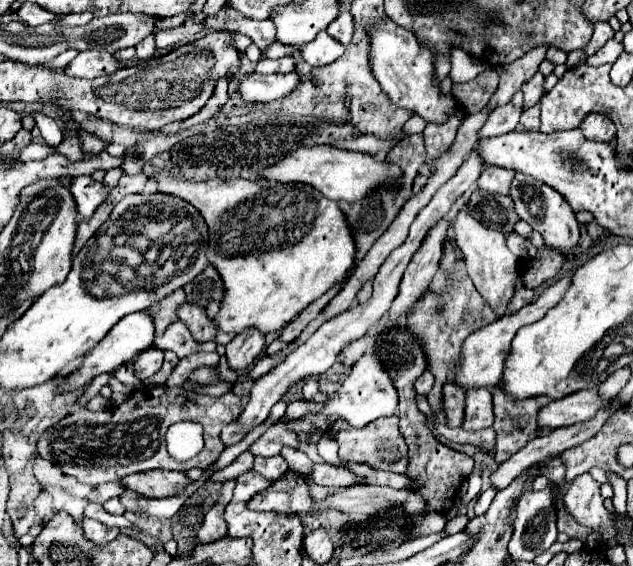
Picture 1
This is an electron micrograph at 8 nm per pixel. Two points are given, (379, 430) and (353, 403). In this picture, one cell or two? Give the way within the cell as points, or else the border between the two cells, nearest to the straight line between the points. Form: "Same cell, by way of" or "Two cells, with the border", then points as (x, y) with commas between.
Two cells, with the border (328, 433), (340, 419), (344, 423), (349, 423), (352, 427), (364, 428), (367, 427), (367, 424), (379, 418), (397, 414)

